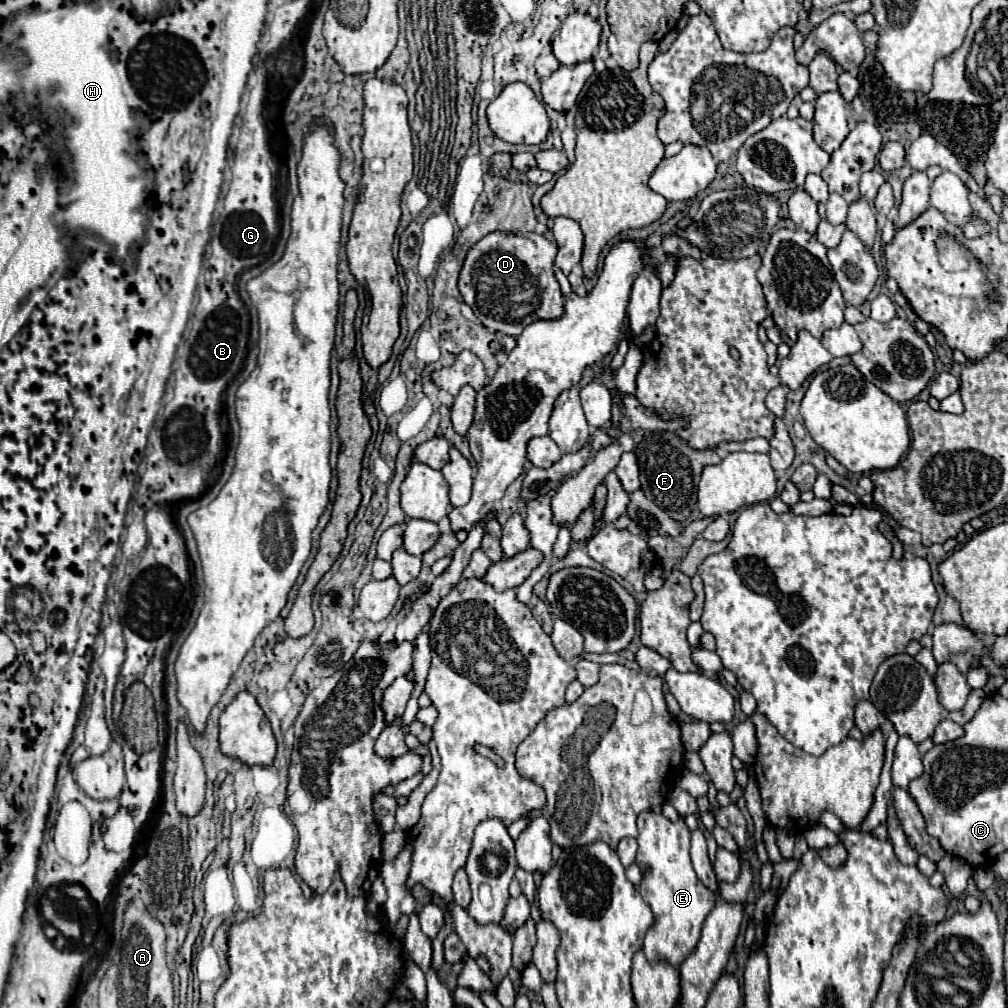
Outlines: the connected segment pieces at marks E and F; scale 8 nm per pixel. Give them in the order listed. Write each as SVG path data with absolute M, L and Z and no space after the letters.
M644 811L638 815L638 853L636 865L642 867L640 895L654 913L654 925L648 929L642 951L648 961L666 959L678 967L696 947L700 929L714 907L716 897L696 877L690 863L690 831L680 815L676 823L662 817L658 811Z
M660 431L660 433L644 433L642 441L636 447L638 463L640 463L640 481L642 491L648 499L652 499L660 509L664 509L676 521L688 521L690 513L696 505L696 487L700 481L700 473L706 465L720 463L720 457L714 449L696 451L686 445L676 433Z

